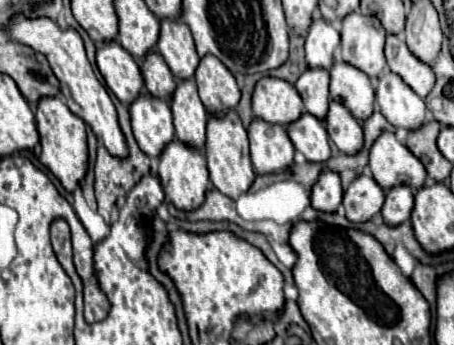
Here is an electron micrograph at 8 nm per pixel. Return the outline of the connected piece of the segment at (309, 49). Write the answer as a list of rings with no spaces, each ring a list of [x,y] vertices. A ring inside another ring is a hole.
[[[314,17],[306,37],[306,65],[312,69],[330,71],[334,65],[334,51],[340,45],[340,35],[332,23]]]

